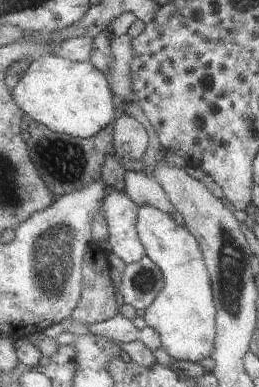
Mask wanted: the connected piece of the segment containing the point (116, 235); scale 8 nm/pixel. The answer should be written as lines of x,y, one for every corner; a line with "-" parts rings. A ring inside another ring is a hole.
113,190
105,197
102,211
108,221
111,252
122,260
125,266
147,257
145,246
137,231
138,203
135,203
126,192

